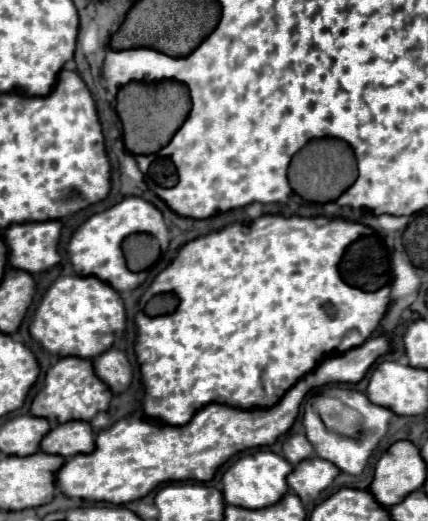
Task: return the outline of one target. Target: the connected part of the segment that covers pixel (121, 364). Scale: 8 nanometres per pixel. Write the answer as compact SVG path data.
M111 348L107 352L103 352L101 356L97 356L93 360L95 364L95 374L113 390L113 392L125 392L131 386L133 380L133 366L129 364L127 356L117 350Z

